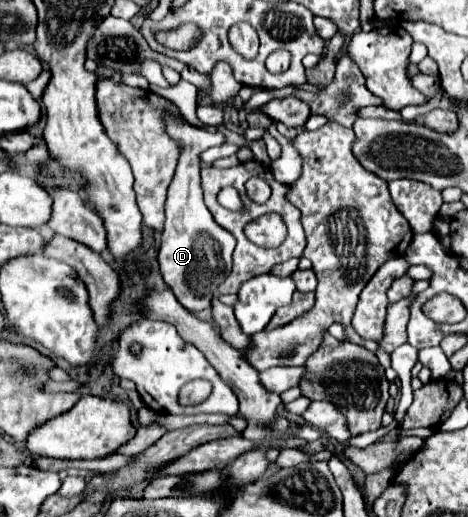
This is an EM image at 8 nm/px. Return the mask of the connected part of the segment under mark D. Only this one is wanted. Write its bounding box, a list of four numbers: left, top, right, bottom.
[158,114,236,314]

